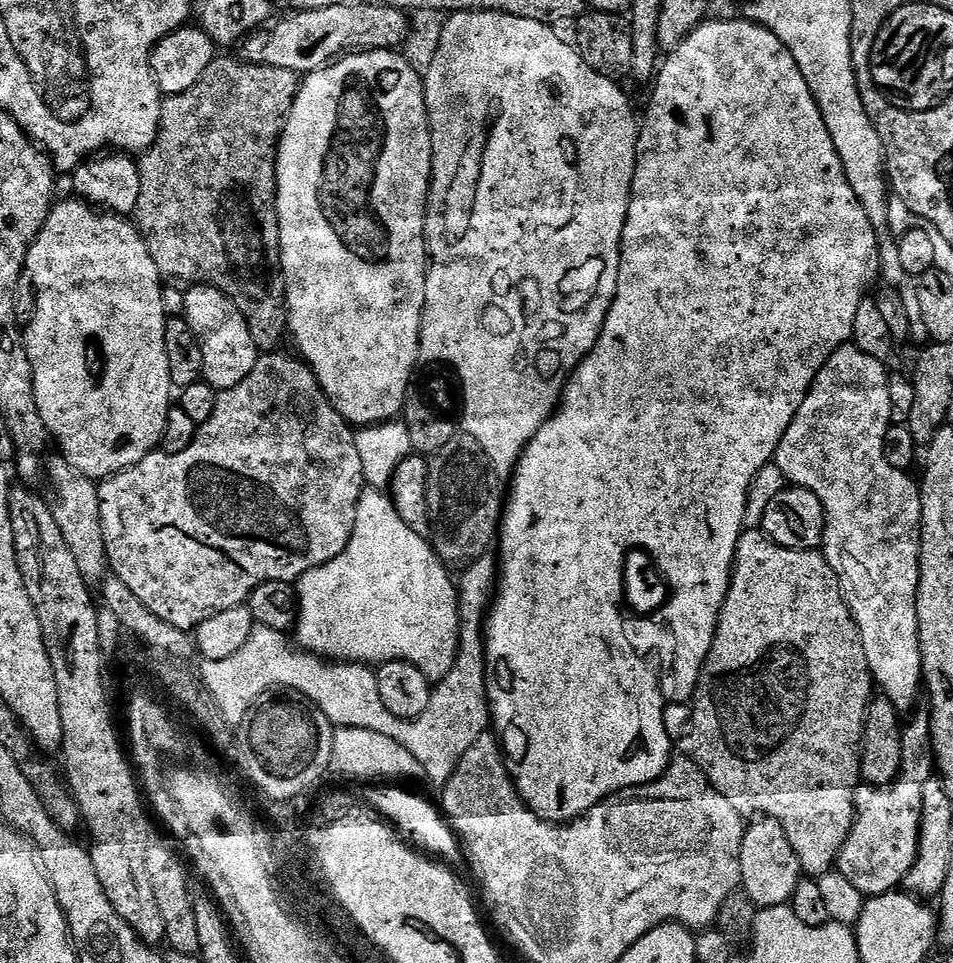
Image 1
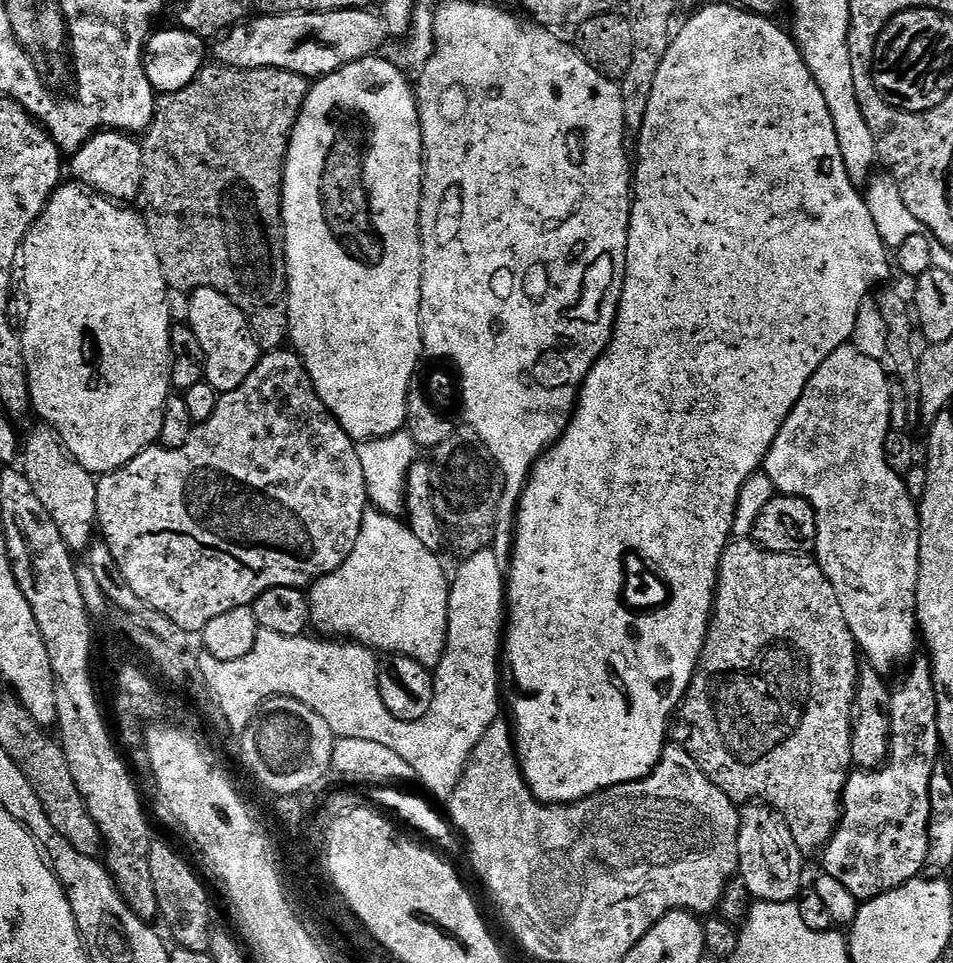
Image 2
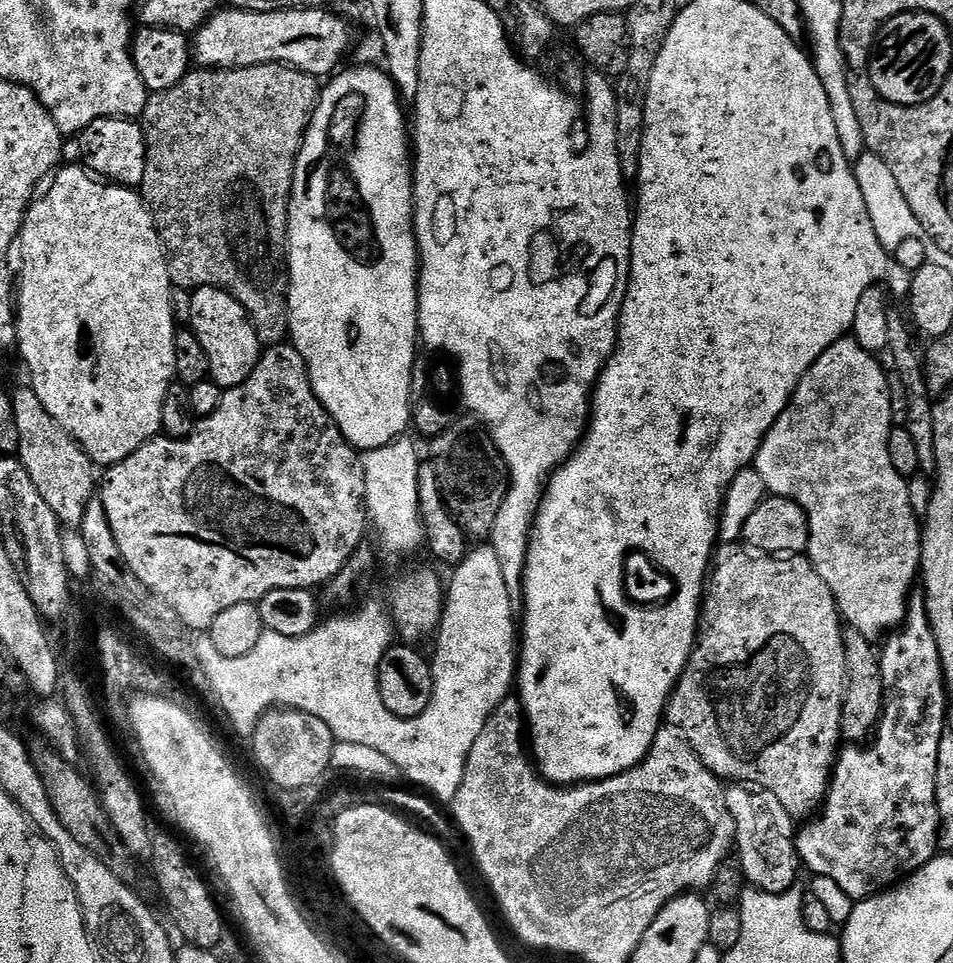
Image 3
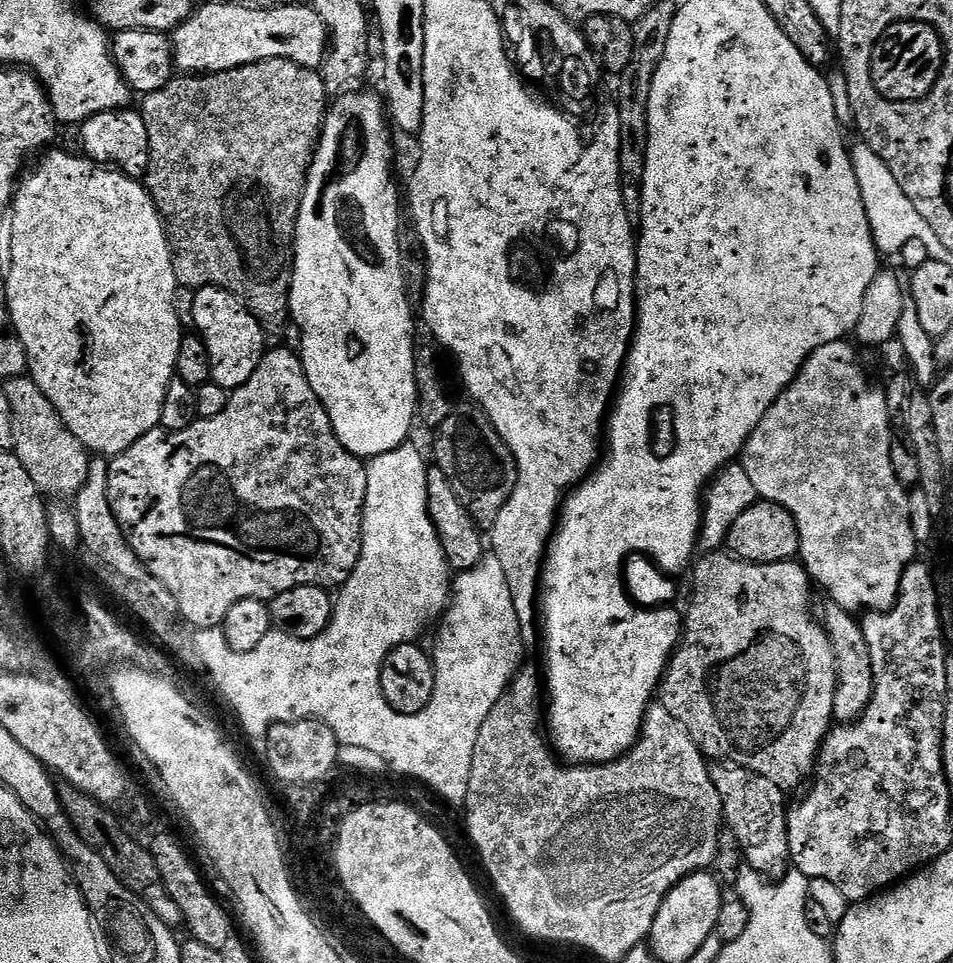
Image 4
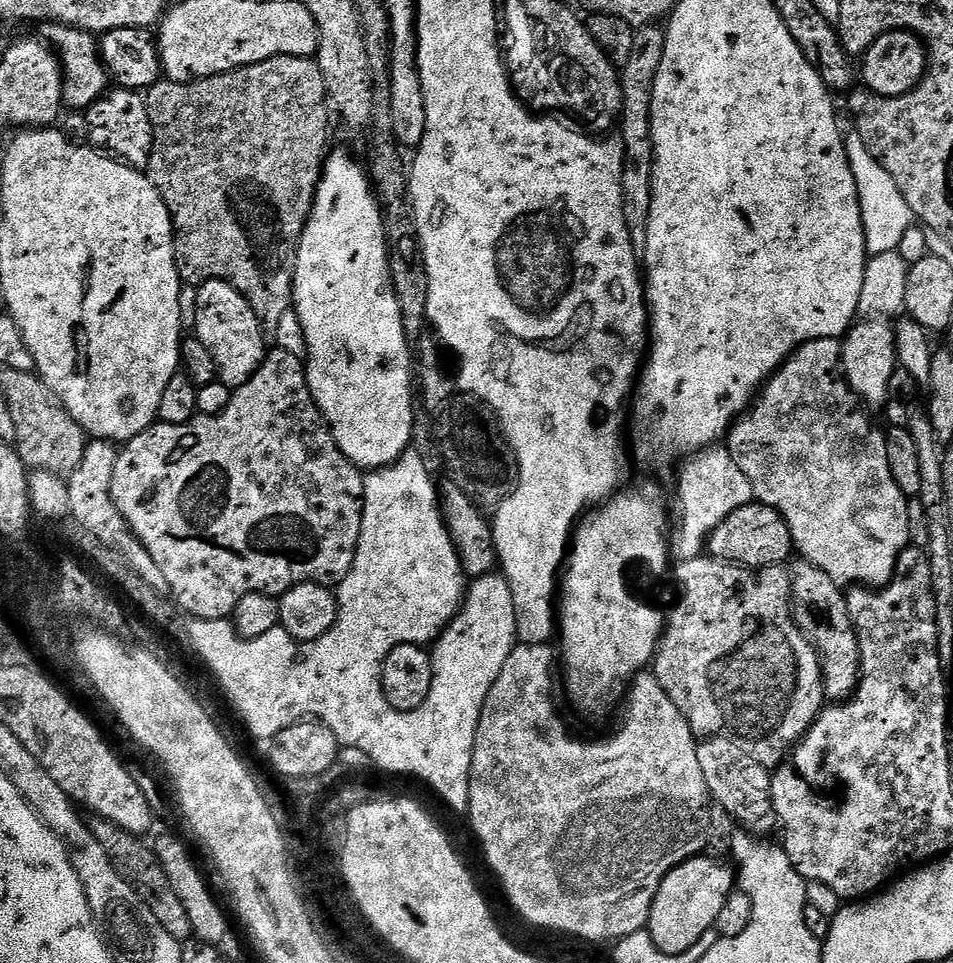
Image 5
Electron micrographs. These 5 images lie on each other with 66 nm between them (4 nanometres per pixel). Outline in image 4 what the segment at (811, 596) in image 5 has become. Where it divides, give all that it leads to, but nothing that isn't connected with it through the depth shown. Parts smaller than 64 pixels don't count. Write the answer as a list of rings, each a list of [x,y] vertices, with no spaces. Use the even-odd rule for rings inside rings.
[[[828,602],[818,612],[830,638],[830,646],[836,659],[836,693],[834,694],[834,717],[840,724],[855,724],[870,706],[874,694],[874,670],[870,666],[870,646],[866,646],[866,634],[862,634],[860,620],[842,606]]]

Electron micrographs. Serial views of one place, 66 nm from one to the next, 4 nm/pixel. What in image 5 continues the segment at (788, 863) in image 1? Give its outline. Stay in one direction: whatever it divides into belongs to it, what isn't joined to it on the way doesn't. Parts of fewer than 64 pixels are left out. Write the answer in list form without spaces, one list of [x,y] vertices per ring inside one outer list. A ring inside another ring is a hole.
[[[725,736],[703,739],[698,745],[698,766],[705,779],[709,797],[724,807],[735,823],[755,836],[777,827],[778,817],[772,800],[772,780],[769,769],[754,764],[740,744]]]

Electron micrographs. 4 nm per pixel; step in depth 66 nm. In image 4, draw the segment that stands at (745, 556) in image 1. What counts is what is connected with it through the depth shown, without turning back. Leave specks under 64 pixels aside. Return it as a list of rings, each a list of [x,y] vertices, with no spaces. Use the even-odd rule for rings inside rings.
[[[721,550],[721,551],[719,551],[719,552],[709,552],[709,553],[707,553],[707,554],[704,554],[704,555],[701,555],[701,556],[700,556],[700,557],[699,557],[699,559],[697,559],[697,560],[696,560],[696,561],[695,561],[695,564],[694,564],[694,567],[693,567],[693,568],[692,568],[692,569],[691,569],[691,572],[690,572],[690,577],[691,577],[691,576],[692,576],[692,601],[690,601],[690,602],[689,602],[689,604],[688,604],[688,613],[687,613],[687,612],[686,612],[686,611],[685,611],[685,612],[684,612],[684,613],[683,613],[683,616],[682,616],[682,631],[681,631],[681,633],[680,633],[680,643],[679,643],[679,644],[677,644],[677,646],[676,646],[676,651],[675,651],[675,652],[673,652],[673,653],[672,653],[672,659],[671,659],[671,660],[669,660],[669,661],[668,661],[668,666],[667,666],[667,668],[665,668],[665,669],[664,669],[664,678],[663,678],[663,680],[661,680],[661,682],[660,682],[660,687],[659,687],[659,689],[658,689],[658,700],[659,700],[659,703],[661,703],[661,704],[663,704],[663,705],[664,705],[664,708],[665,708],[665,709],[666,709],[666,710],[670,710],[670,714],[674,714],[674,718],[678,718],[678,722],[682,722],[682,726],[683,726],[683,727],[684,727],[684,729],[685,729],[685,730],[686,730],[686,731],[688,731],[688,733],[689,733],[689,734],[690,734],[690,738],[694,738],[694,742],[695,742],[695,743],[696,743],[696,744],[697,744],[697,746],[699,746],[699,748],[700,748],[700,750],[701,750],[701,752],[703,752],[703,753],[704,753],[704,755],[705,755],[705,757],[708,757],[708,758],[715,758],[715,759],[716,759],[716,760],[717,760],[717,761],[727,761],[727,762],[731,762],[731,763],[733,763],[733,764],[735,764],[735,765],[736,765],[736,766],[737,766],[737,767],[739,767],[739,768],[744,768],[744,769],[745,769],[745,770],[747,770],[747,771],[750,771],[750,772],[753,772],[753,773],[754,773],[754,774],[756,774],[756,775],[761,775],[761,776],[762,776],[762,778],[768,778],[768,779],[769,779],[769,780],[770,780],[770,782],[774,782],[774,783],[776,783],[776,784],[777,784],[777,786],[778,786],[778,787],[780,787],[780,788],[782,788],[782,789],[783,789],[783,790],[790,790],[790,788],[792,788],[792,787],[794,787],[794,786],[795,786],[795,784],[796,784],[796,783],[798,783],[798,782],[799,782],[799,780],[800,780],[800,779],[802,779],[802,778],[803,778],[803,776],[804,776],[804,771],[806,771],[806,770],[807,770],[807,768],[808,768],[808,771],[809,771],[809,769],[811,769],[811,768],[812,768],[812,767],[813,767],[813,764],[814,764],[814,761],[815,761],[815,760],[816,760],[816,759],[817,759],[817,757],[819,757],[819,755],[820,755],[820,745],[821,745],[821,744],[823,744],[823,742],[824,742],[824,740],[825,740],[825,738],[826,738],[826,737],[828,737],[828,734],[829,734],[829,732],[831,732],[831,731],[832,731],[832,729],[833,729],[833,727],[834,727],[834,694],[835,694],[835,693],[836,693],[836,659],[835,659],[835,658],[834,658],[834,650],[833,650],[833,649],[832,649],[832,647],[831,647],[831,646],[830,646],[830,638],[829,638],[829,637],[828,637],[828,635],[827,635],[827,634],[826,634],[826,630],[825,630],[825,629],[824,629],[824,626],[823,626],[823,624],[821,624],[821,623],[820,623],[820,621],[819,621],[819,619],[817,619],[817,617],[816,617],[816,616],[815,616],[815,615],[814,615],[814,608],[813,608],[813,612],[812,612],[812,588],[813,588],[813,589],[814,589],[814,581],[813,581],[813,579],[812,579],[812,577],[811,577],[811,576],[809,576],[809,575],[808,575],[808,572],[807,572],[807,570],[805,570],[805,568],[804,568],[804,566],[803,566],[803,563],[800,563],[800,562],[797,562],[797,561],[796,561],[796,560],[783,560],[783,561],[782,561],[782,562],[770,562],[770,563],[769,563],[769,564],[748,564],[748,563],[746,563],[746,562],[745,562],[745,560],[739,560],[739,559],[738,559],[738,558],[737,558],[737,556],[733,556],[733,555],[731,555],[731,554],[729,554],[729,553],[728,553],[728,552],[727,552],[727,551],[724,551],[724,550]]]

